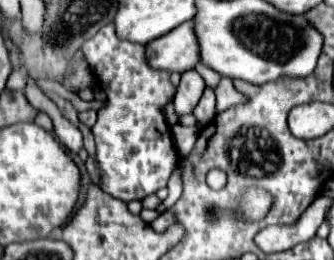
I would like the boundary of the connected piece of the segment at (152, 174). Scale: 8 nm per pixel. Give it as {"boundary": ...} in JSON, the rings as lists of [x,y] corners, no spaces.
{"boundary":[[[115,24],[103,26],[93,38],[83,42],[81,52],[107,94],[107,104],[99,110],[99,118],[91,128],[101,166],[101,188],[123,202],[143,200],[167,186],[171,170],[179,160],[165,120],[165,104],[173,100],[175,86],[167,70],[149,66],[143,44],[117,38]]]}

